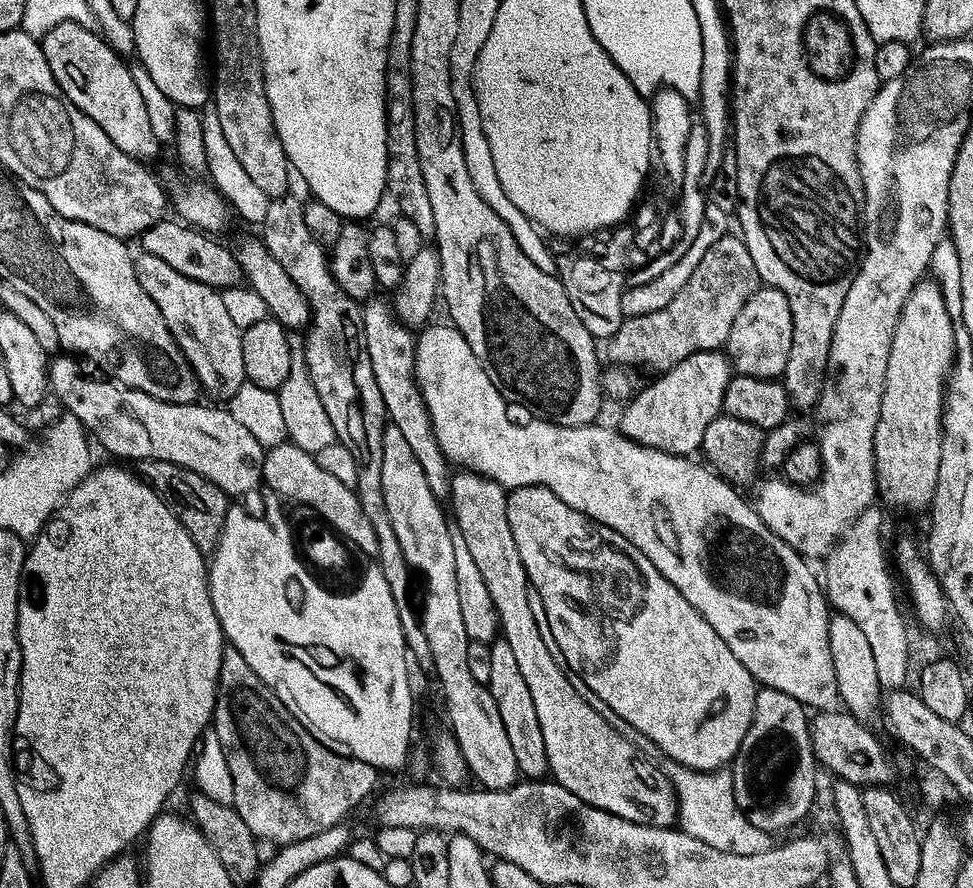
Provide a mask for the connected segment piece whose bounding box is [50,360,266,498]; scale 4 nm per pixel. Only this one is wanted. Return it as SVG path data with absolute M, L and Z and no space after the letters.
M60 360L51 365L50 368L50 388L56 396L61 400L62 403L68 407L67 415L71 419L82 422L85 432L89 433L91 439L95 441L97 445L101 444L108 452L113 452L116 456L125 456L128 460L133 460L133 462L139 462L142 460L161 460L162 462L170 462L171 464L177 464L182 466L186 470L194 470L194 474L202 474L202 478L206 478L210 482L214 482L221 488L222 491L227 492L229 497L236 498L236 496L244 496L247 492L252 492L259 485L261 486L264 479L264 458L266 455L266 449L264 446L260 445L258 439L254 438L254 435L250 434L249 430L241 425L234 418L228 410L225 410L220 406L212 406L216 408L207 408L204 402L197 402L194 404L171 404L170 402L162 402L158 398L154 398L150 394L145 392L139 392L133 388L125 388L108 378L100 378L104 380L87 380L84 376L79 376L74 369L68 368L68 364L64 360Z

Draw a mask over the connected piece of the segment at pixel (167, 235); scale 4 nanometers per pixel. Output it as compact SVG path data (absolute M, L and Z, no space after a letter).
M176 218L162 219L154 226L147 228L145 232L140 233L138 237L138 243L141 244L139 247L143 251L154 254L156 258L162 258L170 266L174 266L174 270L178 270L180 274L186 274L188 278L194 278L217 290L235 288L242 280L235 251L229 245L227 248L226 245L219 244L216 240L219 239Z

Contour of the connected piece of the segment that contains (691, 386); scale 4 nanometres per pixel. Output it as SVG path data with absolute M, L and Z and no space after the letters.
M723 351L699 352L690 354L690 358L682 358L678 366L666 373L667 379L676 380L677 386L684 392L712 392L712 395L635 393L629 399L630 404L625 408L620 424L618 423L621 435L664 453L674 453L676 456L693 455L694 450L701 449L702 437L713 421L716 410L723 409L726 386L733 375L734 369Z

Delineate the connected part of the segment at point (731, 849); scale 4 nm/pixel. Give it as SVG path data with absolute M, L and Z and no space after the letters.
M677 767L674 787L678 805L678 824L683 832L730 854L762 854L774 846L771 835L758 826L750 826L744 811L734 802L732 773L728 770L715 772L696 772L693 768Z

